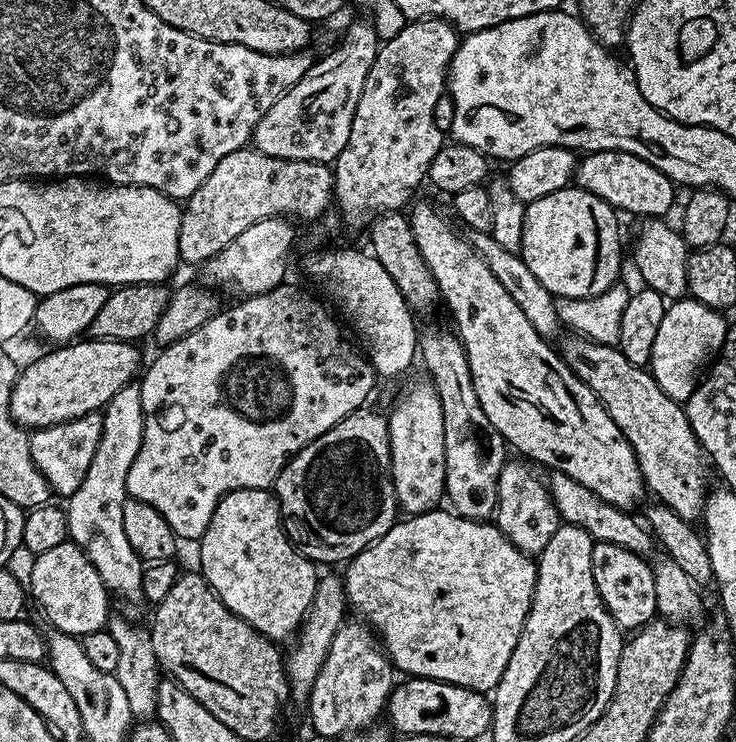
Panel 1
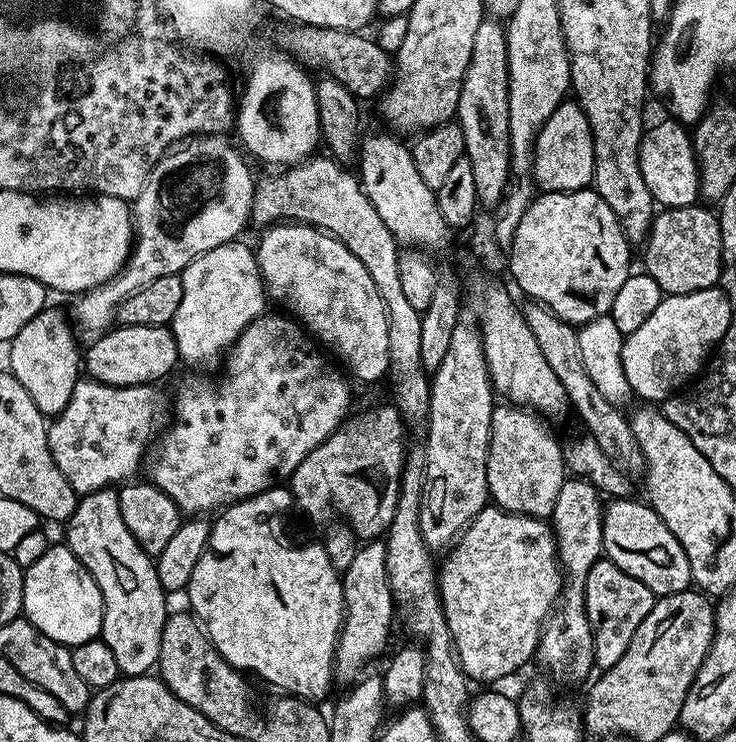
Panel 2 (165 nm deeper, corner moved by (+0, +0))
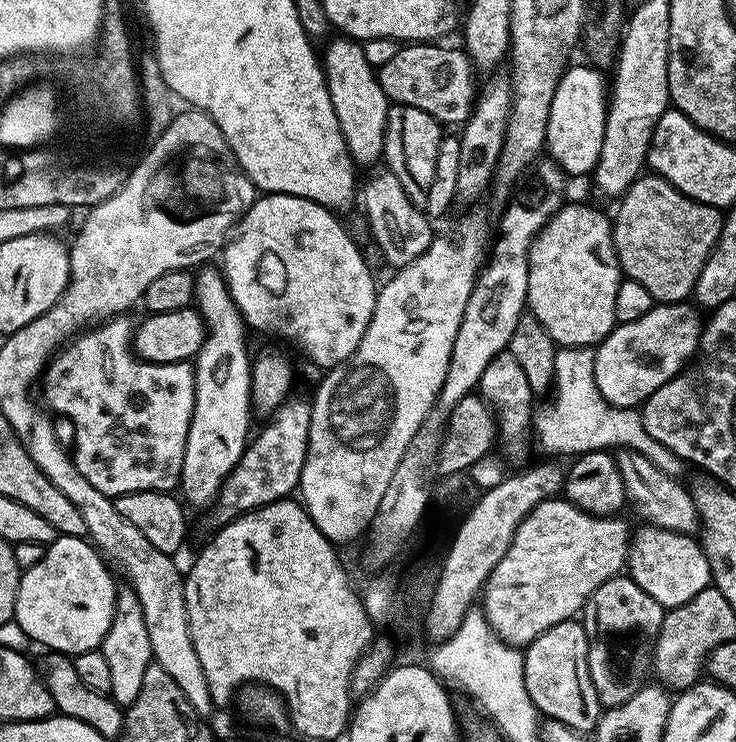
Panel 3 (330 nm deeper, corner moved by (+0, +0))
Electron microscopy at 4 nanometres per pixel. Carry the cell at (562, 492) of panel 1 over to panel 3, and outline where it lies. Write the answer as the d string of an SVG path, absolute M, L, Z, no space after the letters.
M640 526L640 529L633 531L628 546L628 563L626 565L627 575L632 581L654 602L658 602L664 609L677 608L690 598L702 594L702 590L710 587L712 575L710 564L704 553L701 541L688 534L671 532L651 526Z

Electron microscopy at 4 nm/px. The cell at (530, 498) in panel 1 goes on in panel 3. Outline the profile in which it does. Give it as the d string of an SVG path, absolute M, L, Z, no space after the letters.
M507 350L499 352L494 362L486 366L478 392L496 417L499 451L504 451L512 460L526 459L528 444L530 448L530 441L534 436L534 393L530 382L526 382L526 370L518 366L518 358L514 358L514 354Z

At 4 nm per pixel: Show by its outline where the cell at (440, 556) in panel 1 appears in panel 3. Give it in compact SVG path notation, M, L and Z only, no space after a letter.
M553 498L543 500L538 506L534 506L534 510L530 510L530 514L520 523L518 530L512 539L510 550L506 550L506 554L502 554L502 562L498 562L498 566L494 566L494 570L490 574L490 578L484 583L482 589L482 611L484 617L488 619L488 624L492 627L498 639L504 641L505 644L511 644L514 648L521 650L528 647L534 642L534 638L538 638L538 634L542 634L546 630L550 630L550 626L558 626L558 622L566 622L573 619L583 609L584 603L590 598L590 594L594 594L594 590L598 590L598 586L602 586L602 582L606 582L610 578L621 575L625 571L628 563L628 546L630 543L630 527L624 520L620 520L619 515L615 516L592 516L588 512L584 512L578 506L574 506L567 498Z

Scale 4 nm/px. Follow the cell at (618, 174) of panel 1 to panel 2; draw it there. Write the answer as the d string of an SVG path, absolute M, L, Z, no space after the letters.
M675 118L667 119L653 128L651 125L640 140L642 178L646 178L646 186L650 186L650 194L661 209L690 206L701 199L700 171L689 129Z

